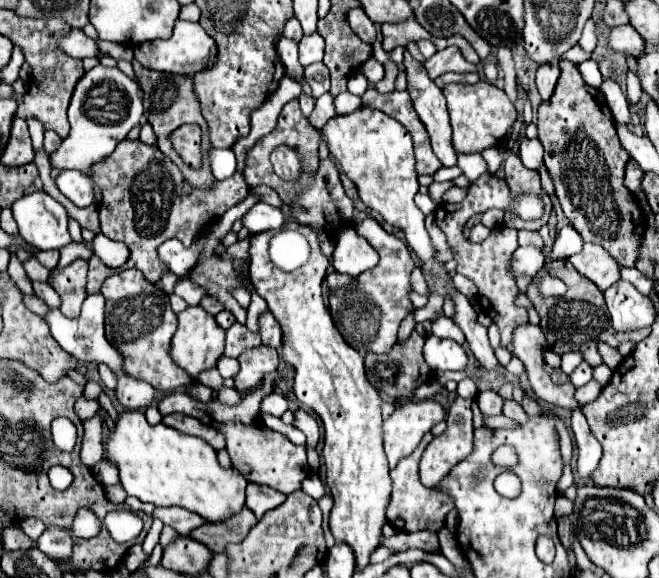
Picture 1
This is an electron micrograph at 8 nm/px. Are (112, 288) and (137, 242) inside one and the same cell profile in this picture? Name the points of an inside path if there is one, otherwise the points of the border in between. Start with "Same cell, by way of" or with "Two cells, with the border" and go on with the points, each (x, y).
Two cells, with the border (101, 293), (102, 284), (104, 284), (106, 278), (118, 274), (122, 270), (131, 270), (132, 268), (140, 270), (149, 282), (160, 287)

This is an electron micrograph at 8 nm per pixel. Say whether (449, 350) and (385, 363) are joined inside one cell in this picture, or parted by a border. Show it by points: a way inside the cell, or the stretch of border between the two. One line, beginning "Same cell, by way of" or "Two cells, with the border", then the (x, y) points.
Two cells, with the border (425, 339), (425, 344), (423, 347), (423, 357), (426, 361), (426, 364), (430, 367), (430, 370), (433, 371), (434, 374)

